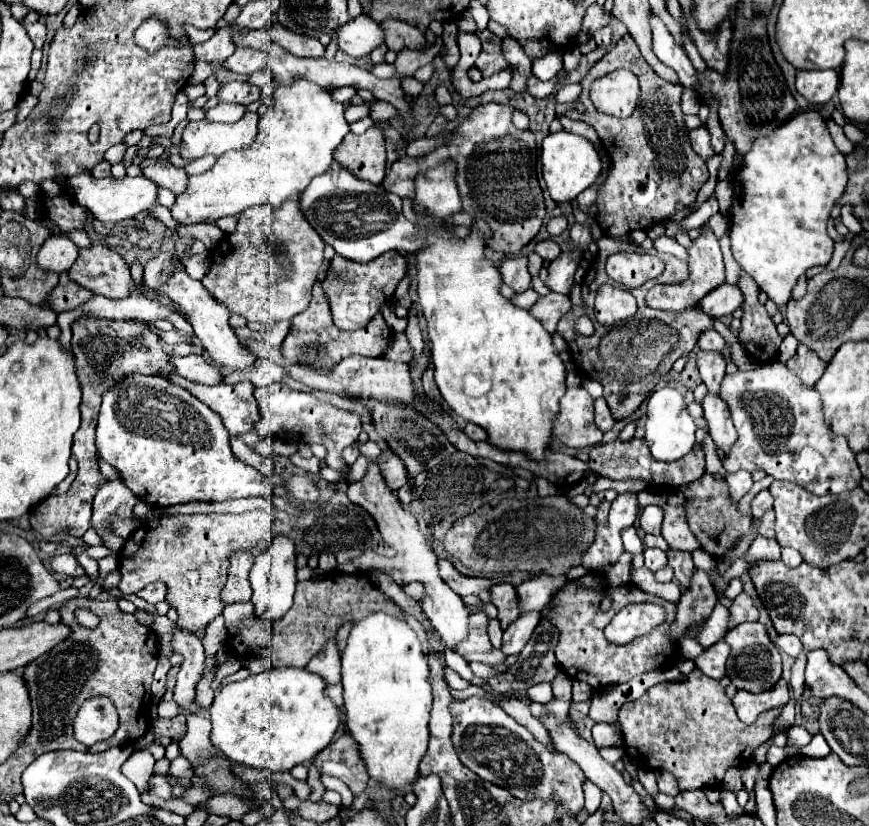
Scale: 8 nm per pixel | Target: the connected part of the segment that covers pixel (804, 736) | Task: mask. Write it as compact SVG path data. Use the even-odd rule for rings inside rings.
M794 725L787 731L788 745L802 748L806 746L812 739L812 736L803 726Z

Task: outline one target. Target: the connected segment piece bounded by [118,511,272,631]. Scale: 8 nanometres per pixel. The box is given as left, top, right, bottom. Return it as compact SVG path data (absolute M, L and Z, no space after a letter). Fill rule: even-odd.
M250 511L244 515L164 515L154 527L152 521L148 521L126 539L122 551L118 553L118 571L122 575L118 589L124 595L130 595L154 581L162 581L168 589L168 605L180 615L180 627L202 631L224 609L224 605L220 605L220 591L226 583L230 555L254 549L270 533L272 515L264 511ZM180 529L184 529L182 535L178 535Z

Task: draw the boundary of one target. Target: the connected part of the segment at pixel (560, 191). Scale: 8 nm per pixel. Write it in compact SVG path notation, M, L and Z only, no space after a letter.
M560 131L554 135L548 135L542 141L542 177L546 181L548 193L556 203L564 201L574 201L584 189L588 189L598 173L602 171L600 157L590 141L586 141L580 135Z

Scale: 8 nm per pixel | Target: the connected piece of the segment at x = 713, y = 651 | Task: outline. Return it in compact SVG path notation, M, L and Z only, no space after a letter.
M718 641L716 645L704 649L702 655L698 655L694 659L694 663L704 675L708 675L712 679L722 679L726 675L726 659L728 659L728 655L730 655L728 643Z

